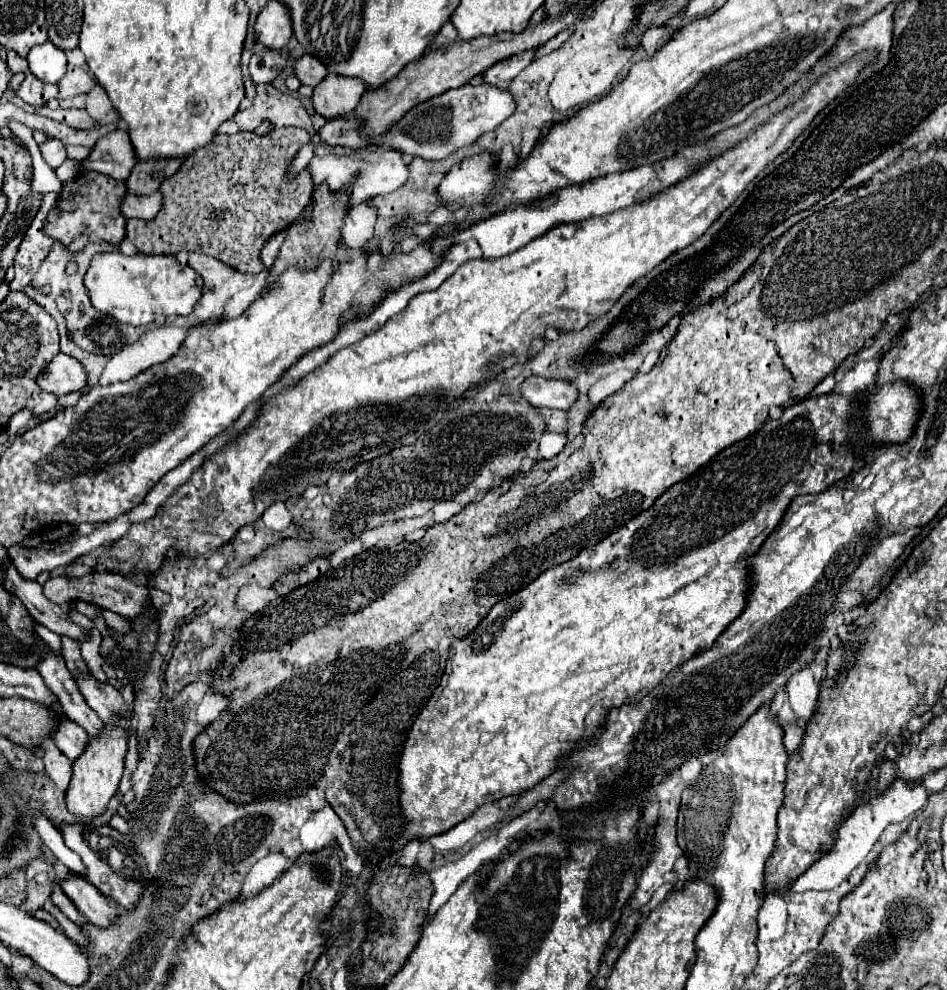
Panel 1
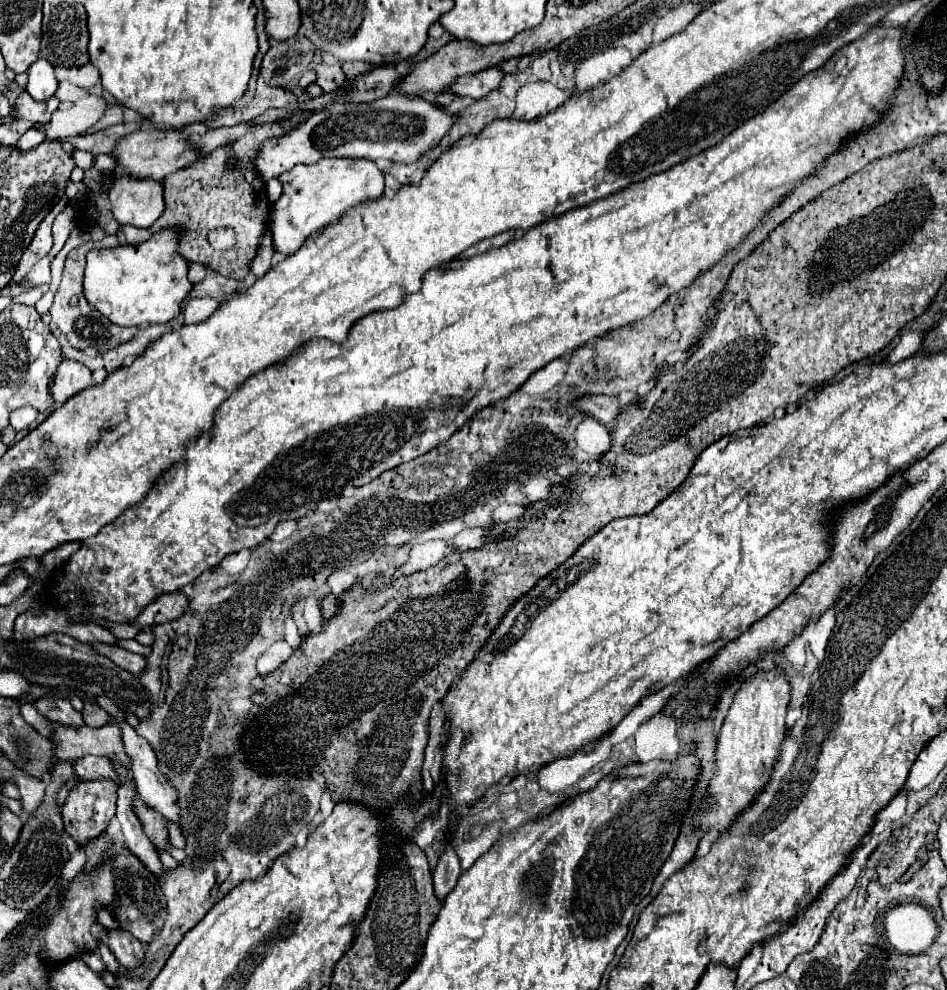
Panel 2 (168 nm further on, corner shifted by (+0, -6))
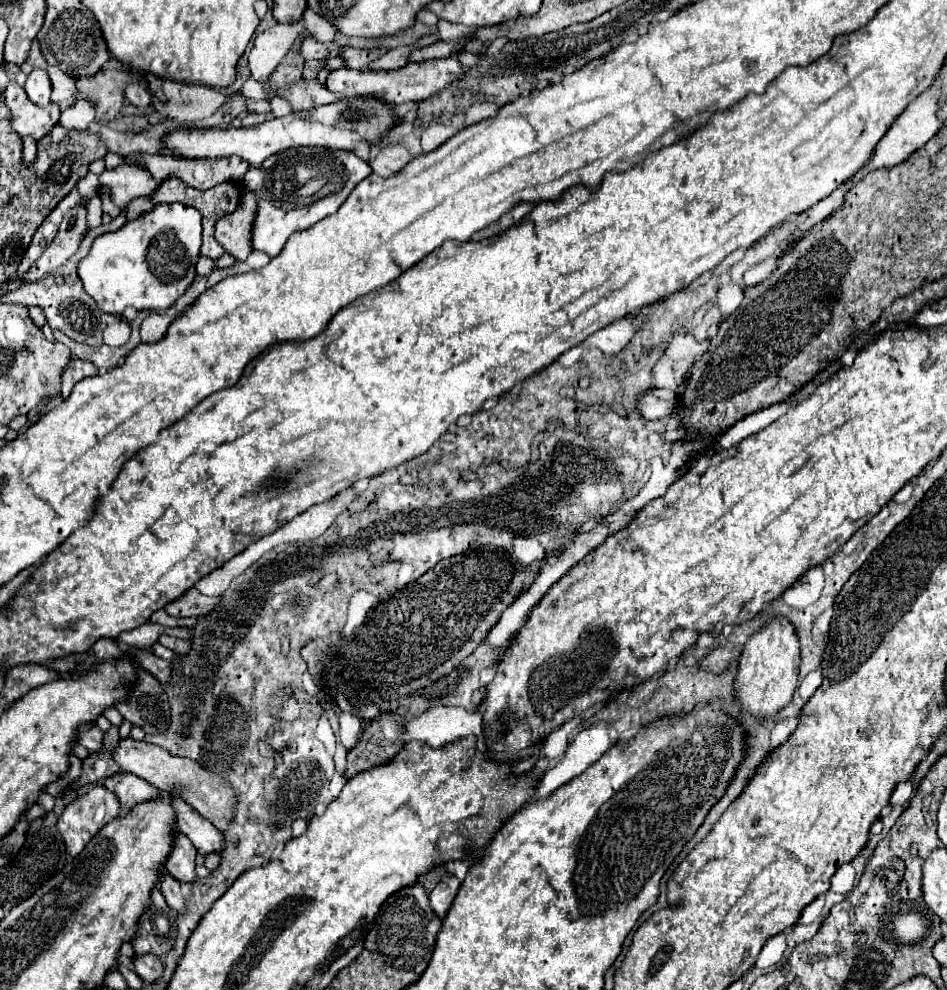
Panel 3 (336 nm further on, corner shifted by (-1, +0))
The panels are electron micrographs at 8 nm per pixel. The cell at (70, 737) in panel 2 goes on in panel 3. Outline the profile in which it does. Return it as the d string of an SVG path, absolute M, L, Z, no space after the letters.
M122 739L120 745L114 751L116 763L122 767L126 773L134 773L142 779L146 779L150 785L158 787L160 791L178 791L178 797L182 797L186 803L190 803L204 819L208 819L218 831L226 831L232 815L234 815L234 803L236 803L236 793L234 789L218 775L206 771L198 761L186 759L186 757L174 757L166 749L150 745L150 743L138 743L134 739Z

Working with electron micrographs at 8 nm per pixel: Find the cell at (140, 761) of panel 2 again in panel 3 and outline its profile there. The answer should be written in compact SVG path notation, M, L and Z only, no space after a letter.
M180 797L174 799L172 807L176 809L178 829L194 843L194 847L198 849L198 853L202 857L206 857L210 853L222 853L224 851L224 837L210 821L204 821L204 817L200 817Z

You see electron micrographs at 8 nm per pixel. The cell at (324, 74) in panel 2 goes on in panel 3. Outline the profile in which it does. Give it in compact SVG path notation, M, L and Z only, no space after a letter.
M426 59L422 63L408 63L396 71L354 71L354 69L338 69L328 75L326 87L332 93L340 93L344 97L376 97L386 103L406 103L406 101L422 101L428 99L432 93L442 89L444 85L452 83L460 75L462 65L458 59Z

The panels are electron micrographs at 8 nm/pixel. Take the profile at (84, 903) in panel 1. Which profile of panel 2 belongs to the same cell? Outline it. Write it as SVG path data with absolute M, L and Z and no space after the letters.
M105 929L105 933L107 933L109 949L113 951L113 955L123 967L131 969L141 963L143 943L139 939L135 939L133 935L129 935L129 931L123 931L123 929L113 929L113 931Z

